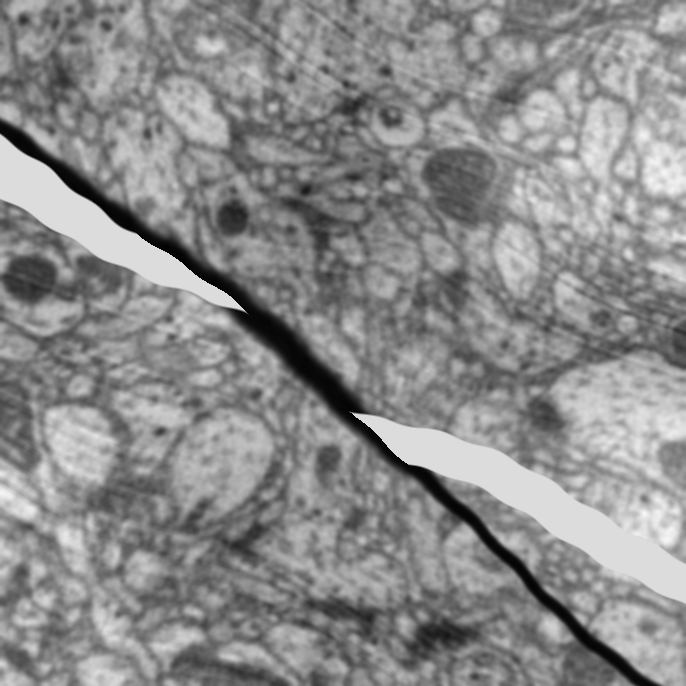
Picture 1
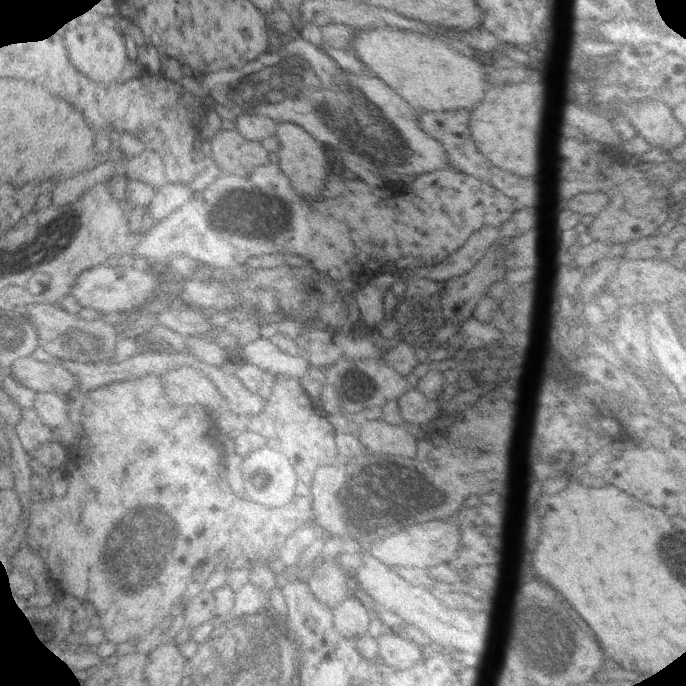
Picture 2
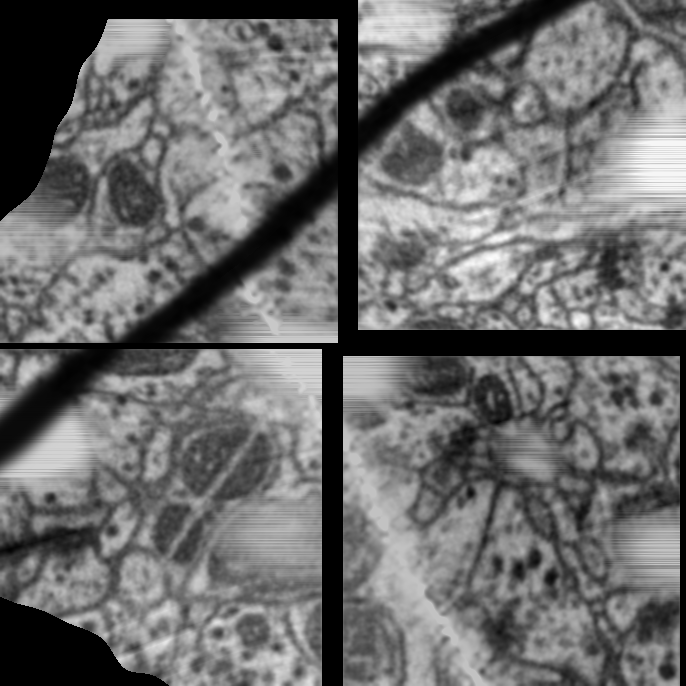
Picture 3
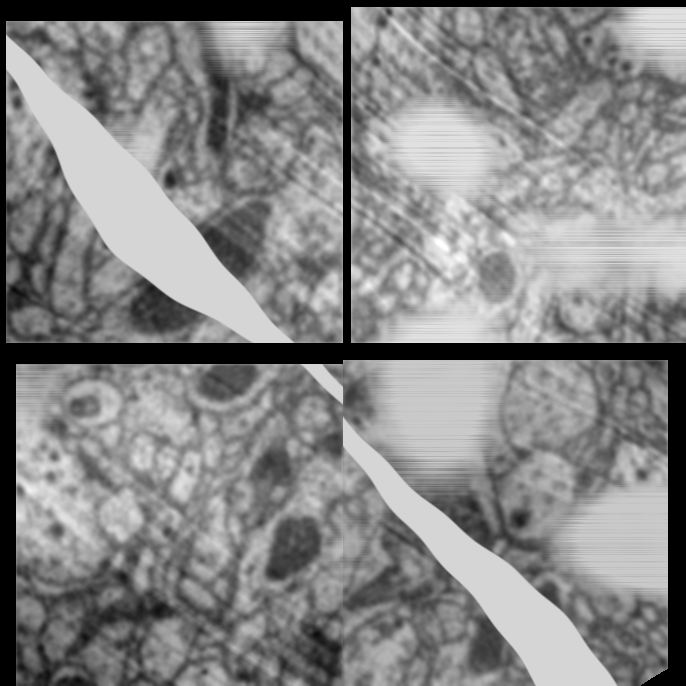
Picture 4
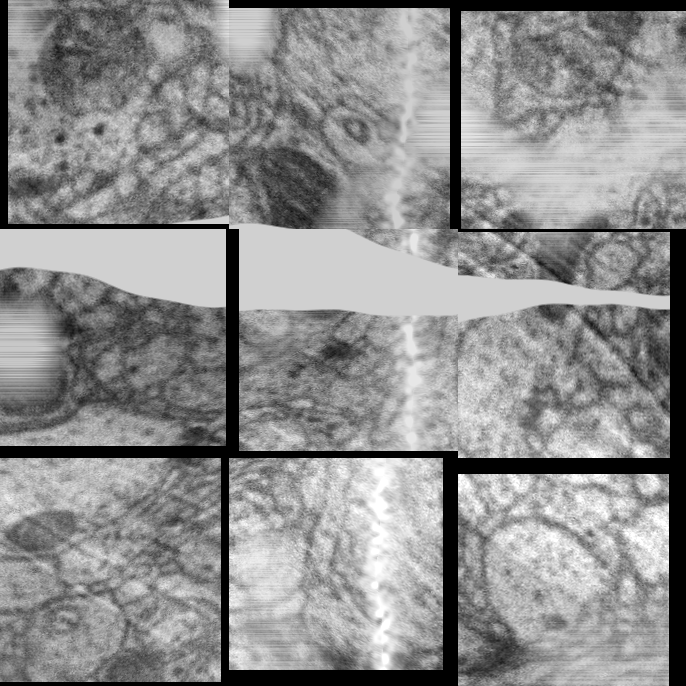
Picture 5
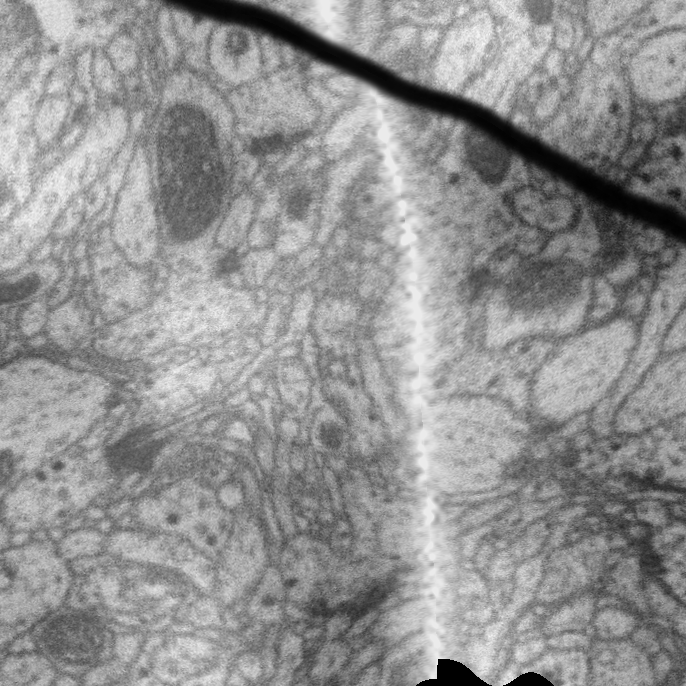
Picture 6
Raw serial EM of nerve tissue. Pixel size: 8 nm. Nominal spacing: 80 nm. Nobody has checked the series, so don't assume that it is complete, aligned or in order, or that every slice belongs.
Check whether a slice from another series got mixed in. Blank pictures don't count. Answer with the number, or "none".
3

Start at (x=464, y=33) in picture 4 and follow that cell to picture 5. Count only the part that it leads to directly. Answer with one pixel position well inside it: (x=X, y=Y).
(x=134, y=588)

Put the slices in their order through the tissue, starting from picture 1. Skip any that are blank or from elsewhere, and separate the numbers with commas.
1, 5, 6, 2, 4

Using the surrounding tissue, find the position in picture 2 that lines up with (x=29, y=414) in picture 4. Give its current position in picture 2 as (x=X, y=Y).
(x=219, y=516)

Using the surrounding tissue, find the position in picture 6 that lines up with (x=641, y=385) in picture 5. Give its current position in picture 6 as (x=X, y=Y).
(x=596, y=230)

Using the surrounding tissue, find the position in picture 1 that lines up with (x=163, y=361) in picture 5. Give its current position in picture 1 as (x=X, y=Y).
(x=585, y=316)

